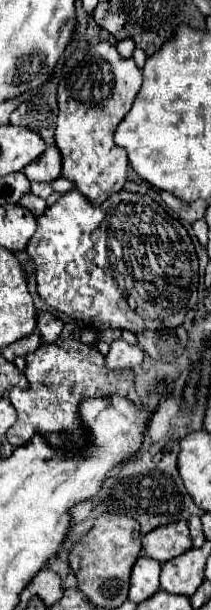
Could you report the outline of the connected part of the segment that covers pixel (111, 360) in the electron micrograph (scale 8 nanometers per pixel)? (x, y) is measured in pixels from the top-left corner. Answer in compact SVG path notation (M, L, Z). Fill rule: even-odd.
M123 338L115 340L105 356L105 366L107 370L125 370L125 368L135 368L143 362L145 352L139 346L131 346L127 344Z

